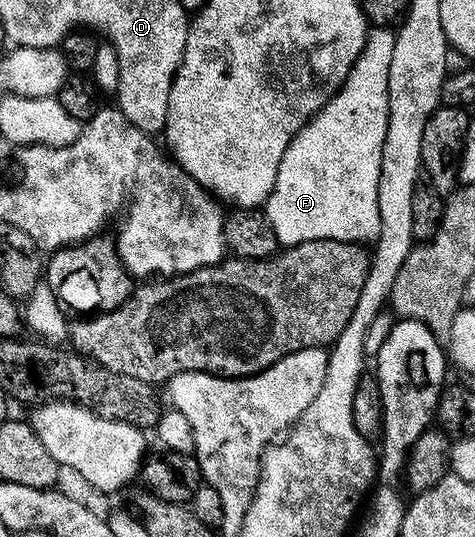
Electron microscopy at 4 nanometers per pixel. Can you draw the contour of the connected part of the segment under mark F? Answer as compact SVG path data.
M372 27L367 34L367 41L357 58L357 62L349 70L345 82L332 96L323 109L312 116L311 121L291 139L285 154L281 158L281 166L277 170L277 182L273 182L273 190L265 205L267 220L273 226L273 234L277 234L280 245L290 246L309 242L310 240L340 240L346 244L352 242L371 242L379 235L379 211L377 210L377 178L381 178L381 146L385 146L385 130L387 129L387 107L389 106L389 62L393 58L393 42L395 32L389 28Z

